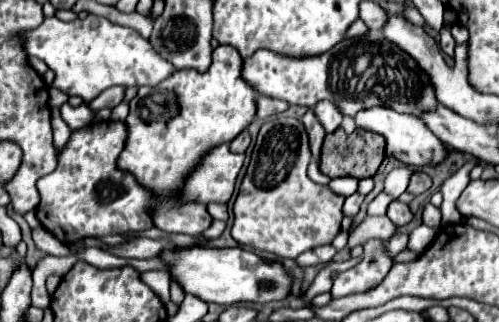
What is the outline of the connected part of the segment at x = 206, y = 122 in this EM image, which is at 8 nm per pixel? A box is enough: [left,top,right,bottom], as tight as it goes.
[118,45,256,235]

